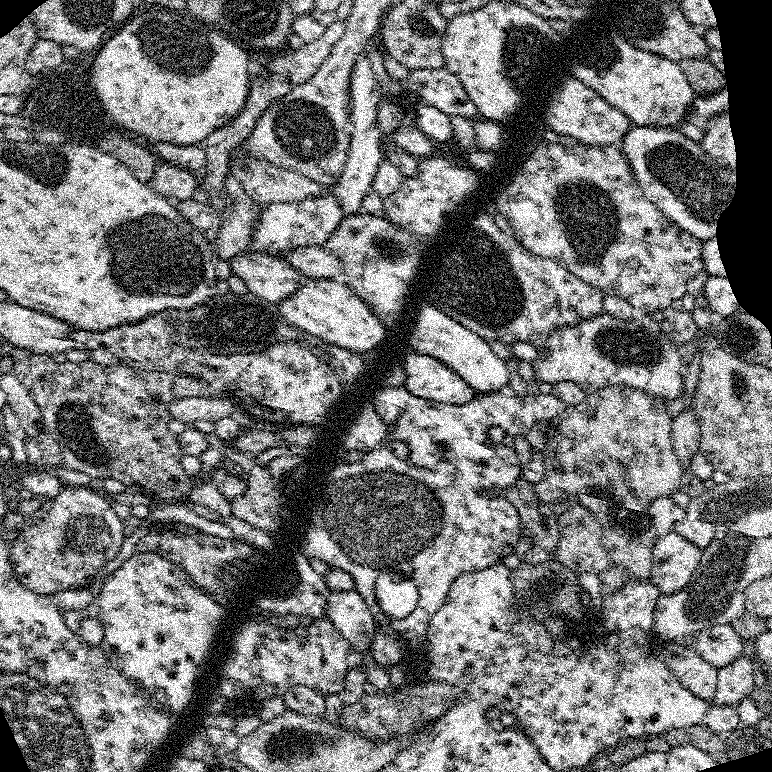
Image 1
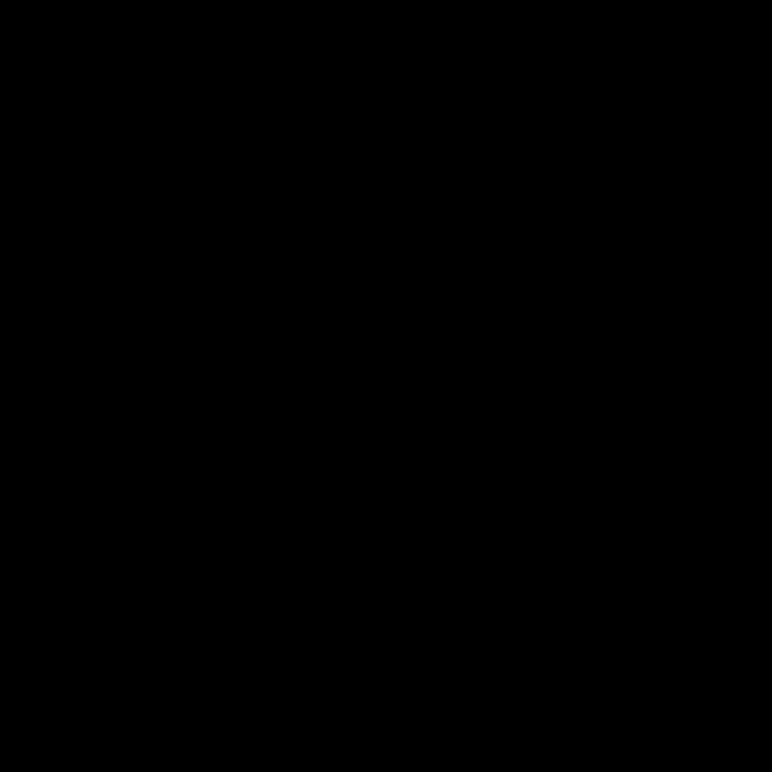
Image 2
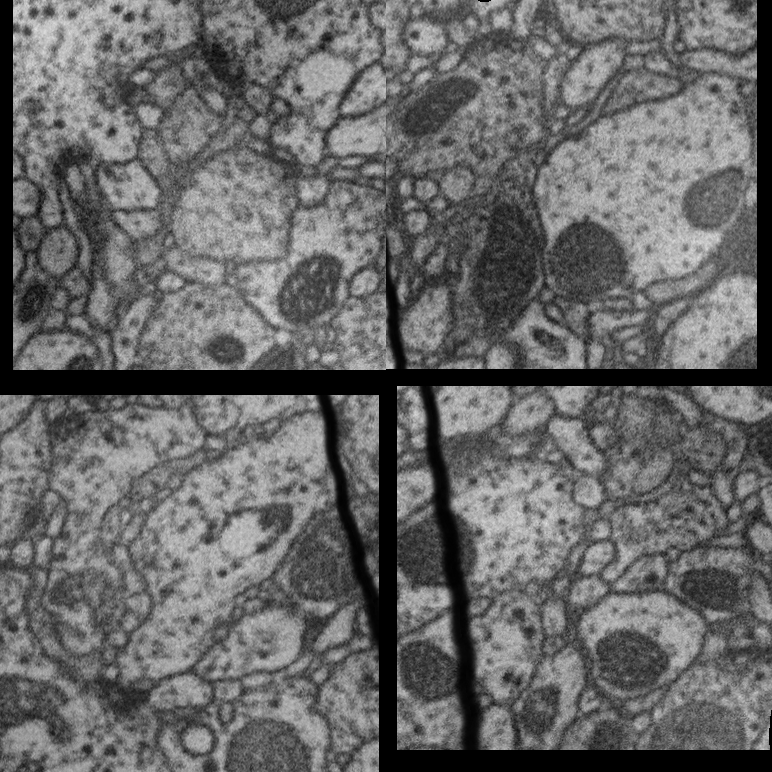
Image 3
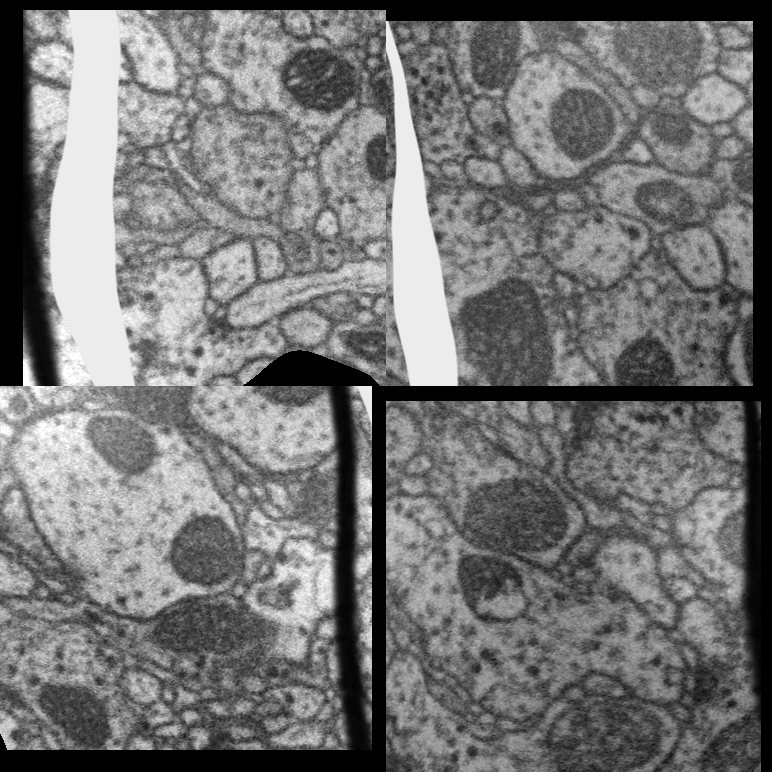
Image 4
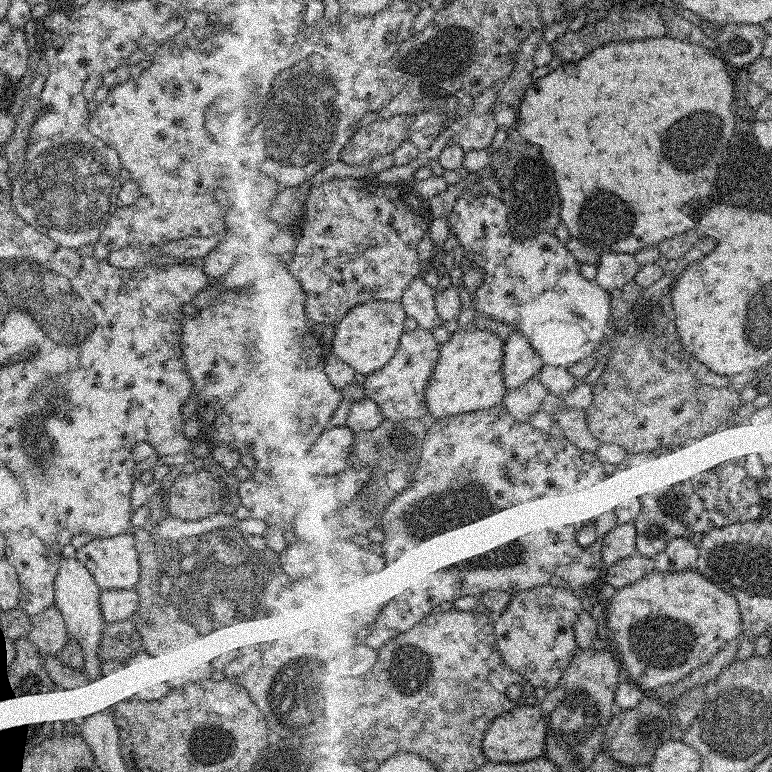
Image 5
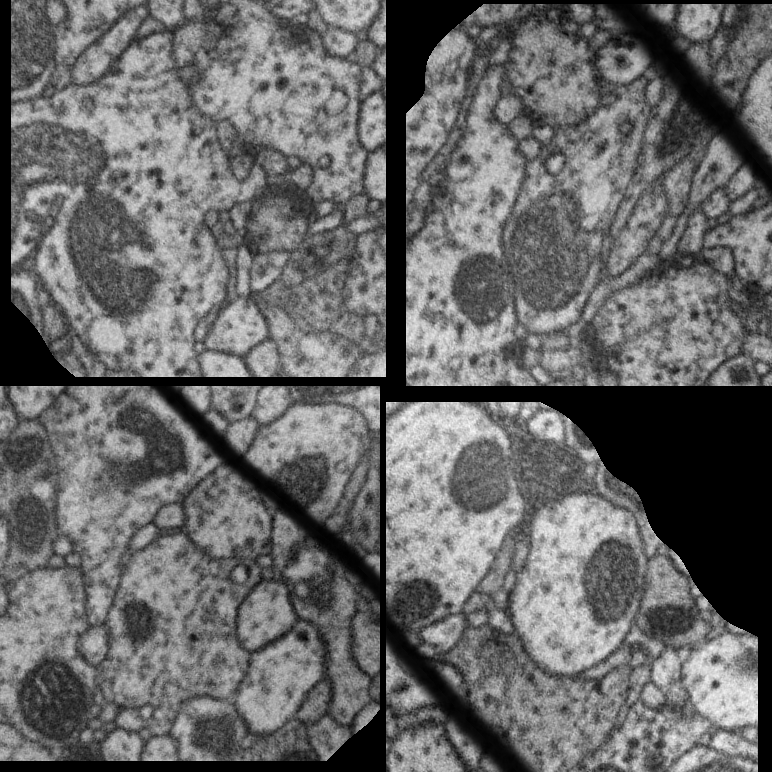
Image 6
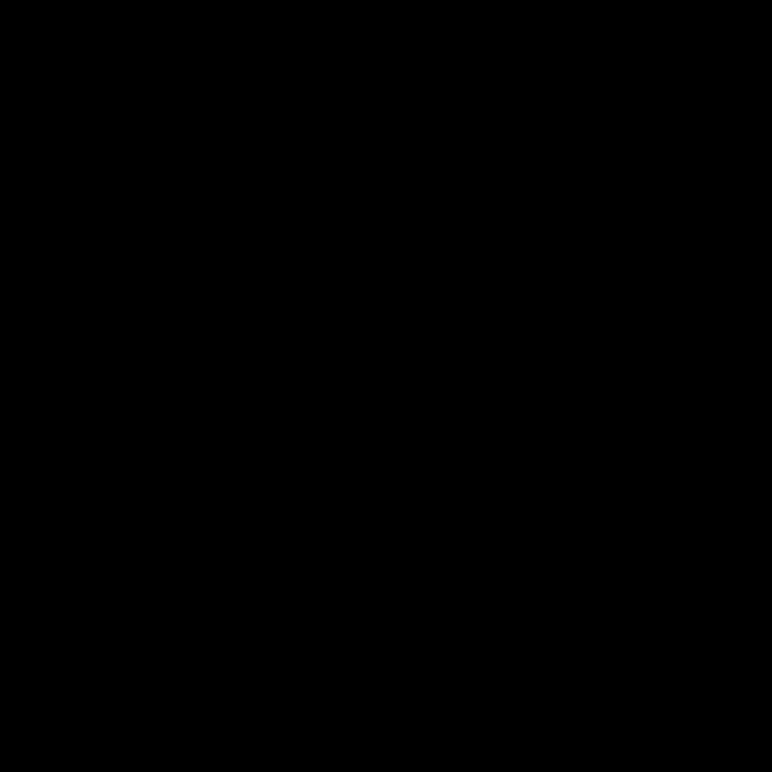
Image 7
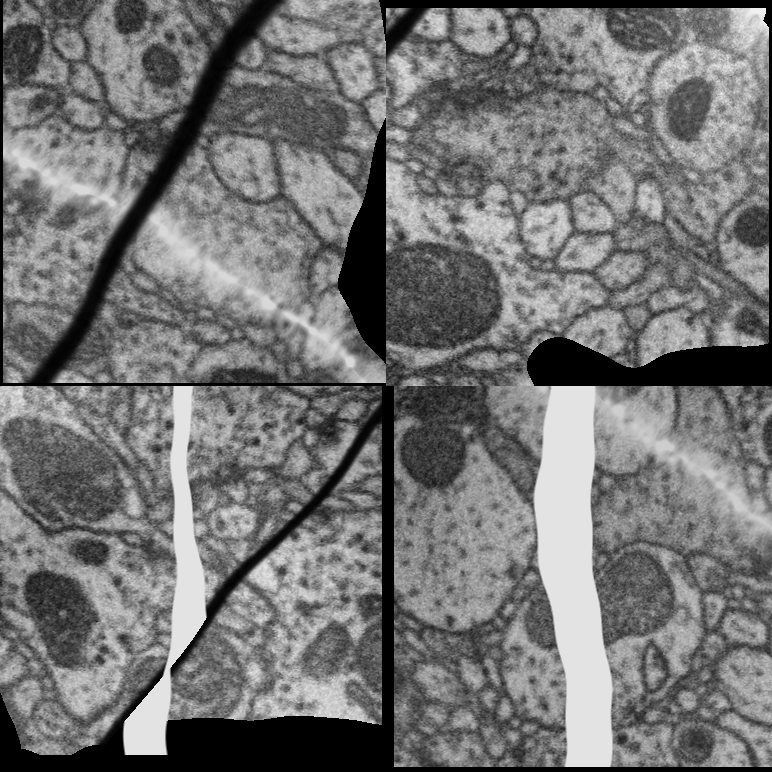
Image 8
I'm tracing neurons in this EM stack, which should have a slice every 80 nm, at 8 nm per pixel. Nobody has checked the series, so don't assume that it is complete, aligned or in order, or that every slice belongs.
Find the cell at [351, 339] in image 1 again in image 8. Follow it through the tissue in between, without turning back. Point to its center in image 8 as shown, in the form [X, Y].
[757, 686]

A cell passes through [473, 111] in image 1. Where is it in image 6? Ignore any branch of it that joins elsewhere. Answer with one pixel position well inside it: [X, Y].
[274, 399]

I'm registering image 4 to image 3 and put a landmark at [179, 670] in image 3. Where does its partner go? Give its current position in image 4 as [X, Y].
[671, 635]

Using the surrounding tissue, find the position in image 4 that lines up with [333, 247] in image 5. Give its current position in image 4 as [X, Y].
[650, 473]

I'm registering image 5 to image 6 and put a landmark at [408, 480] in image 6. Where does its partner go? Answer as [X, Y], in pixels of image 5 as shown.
[629, 105]

